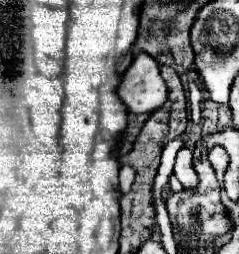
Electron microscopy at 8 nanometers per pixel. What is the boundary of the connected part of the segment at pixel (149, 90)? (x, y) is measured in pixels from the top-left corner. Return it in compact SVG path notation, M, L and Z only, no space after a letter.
M139 53L135 55L133 63L129 65L127 73L121 75L121 81L119 81L119 99L127 105L127 111L129 113L151 113L155 109L159 109L159 105L163 105L163 101L167 101L167 87L159 75L159 63L149 57L147 53Z

